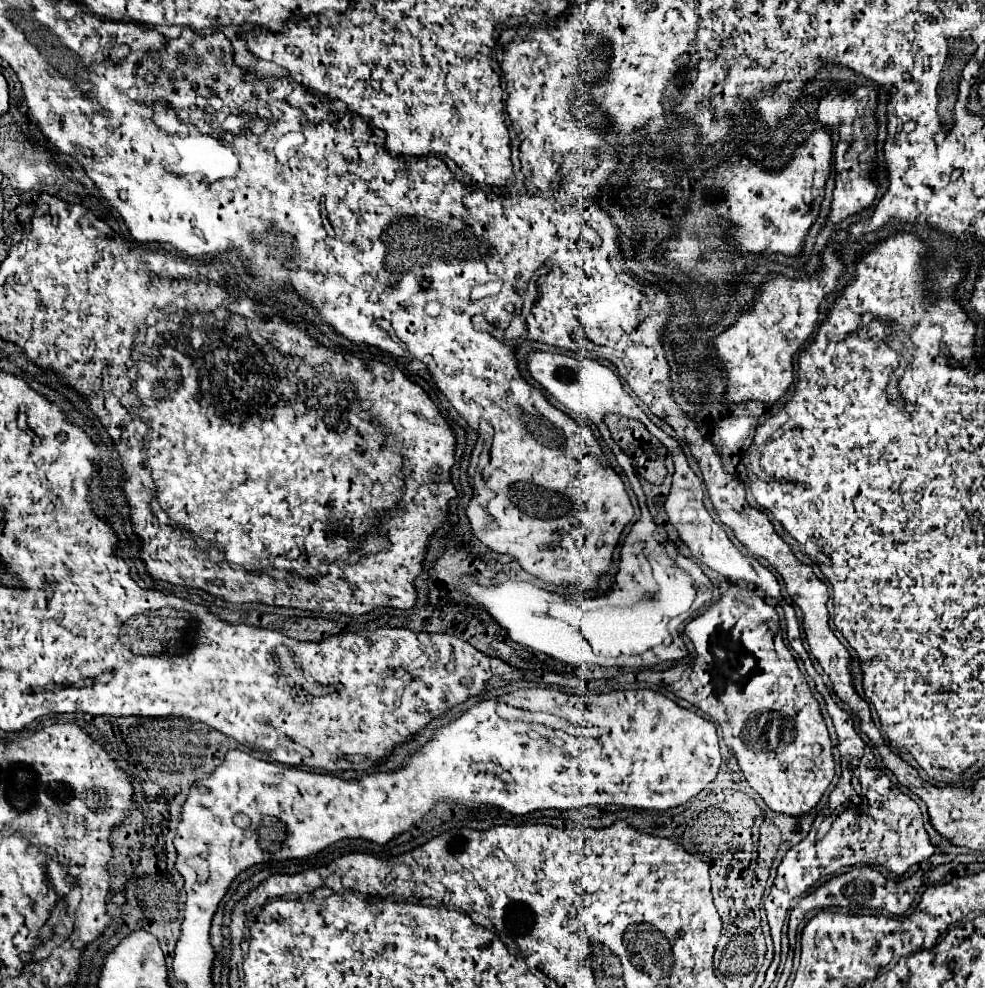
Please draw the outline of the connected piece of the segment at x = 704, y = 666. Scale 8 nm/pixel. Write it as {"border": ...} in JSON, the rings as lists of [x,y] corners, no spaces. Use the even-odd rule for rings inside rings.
{"border":[[[729,587],[713,605],[697,615],[687,627],[687,637],[695,645],[695,659],[689,665],[677,665],[661,671],[661,683],[675,695],[703,713],[711,715],[723,729],[725,745],[735,753],[747,783],[761,795],[767,807],[775,813],[799,817],[809,813],[823,797],[835,775],[831,739],[803,673],[783,643],[779,633],[777,611],[767,605],[755,591]]]}

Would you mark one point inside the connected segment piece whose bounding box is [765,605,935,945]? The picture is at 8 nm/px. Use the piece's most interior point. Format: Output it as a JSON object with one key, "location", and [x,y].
{"location":[896,838]}

